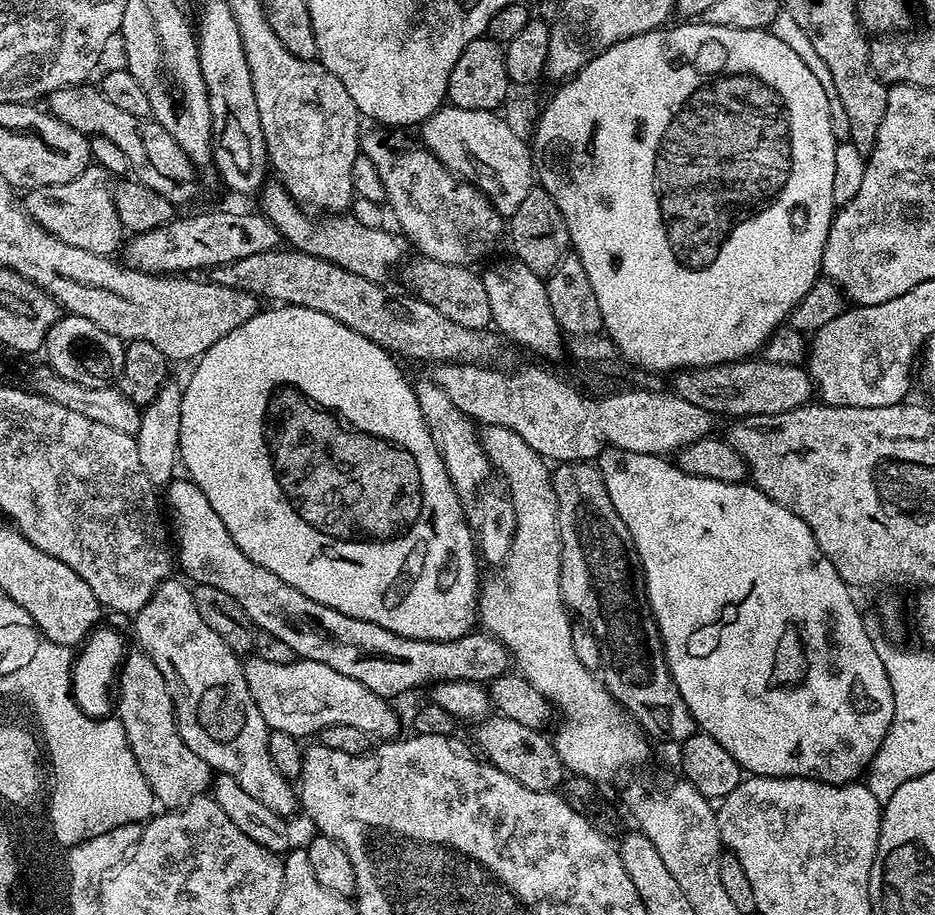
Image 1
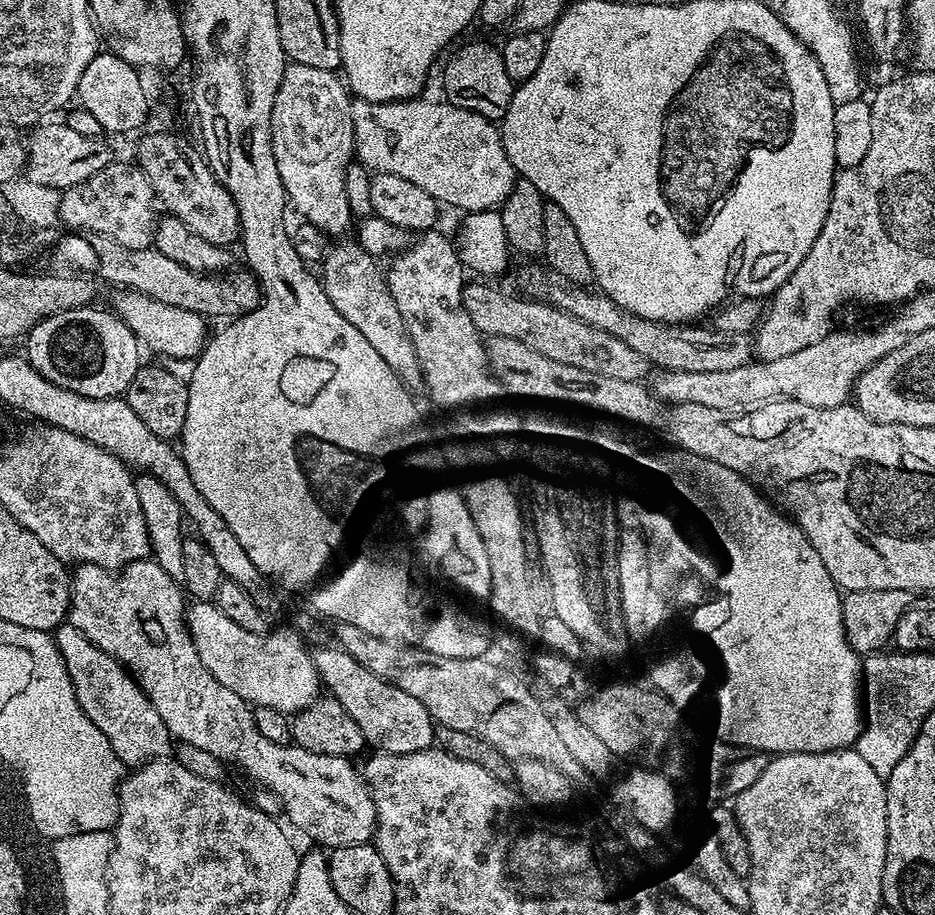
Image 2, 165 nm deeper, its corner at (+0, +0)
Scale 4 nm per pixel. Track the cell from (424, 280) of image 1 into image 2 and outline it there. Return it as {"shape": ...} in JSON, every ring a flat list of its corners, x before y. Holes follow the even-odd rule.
{"shape":[[465,283,464,305,466,314,470,314,470,322,474,322,474,326,485,337,518,338,518,342,526,342,530,350,538,350,538,354,546,354,546,358,554,358,554,362,582,366,582,370,591,370,594,374,610,374,623,380,643,381,644,375,650,371,648,360,633,347,626,346,622,338,614,338,614,334,606,334,606,330,598,330,542,300,525,298,523,295,511,296,510,293,495,288,492,285,495,283,480,283,484,284]]}

